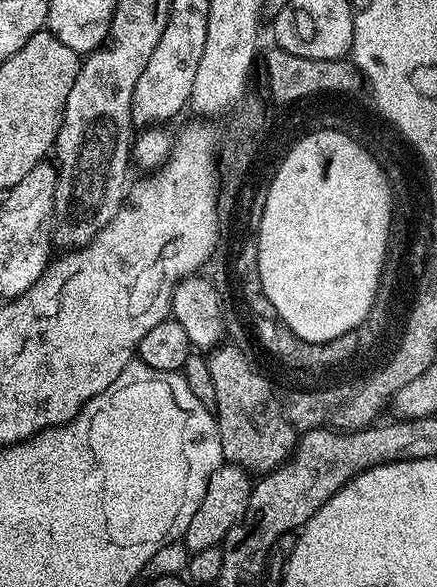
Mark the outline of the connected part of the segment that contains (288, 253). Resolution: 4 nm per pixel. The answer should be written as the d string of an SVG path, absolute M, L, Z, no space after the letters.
M316 132L315 138L300 140L300 145L292 148L288 156L284 156L281 172L276 172L273 188L268 188L268 204L266 218L260 220L260 273L262 282L266 282L266 294L274 298L276 312L284 315L284 321L290 322L293 330L298 330L301 338L334 338L342 334L342 330L353 328L362 314L366 314L366 306L370 306L370 294L374 294L374 282L378 279L378 262L382 262L382 242L386 239L386 182L378 175L378 168L370 162L368 154L362 154L362 146L354 146L350 138L342 138L340 132Z

